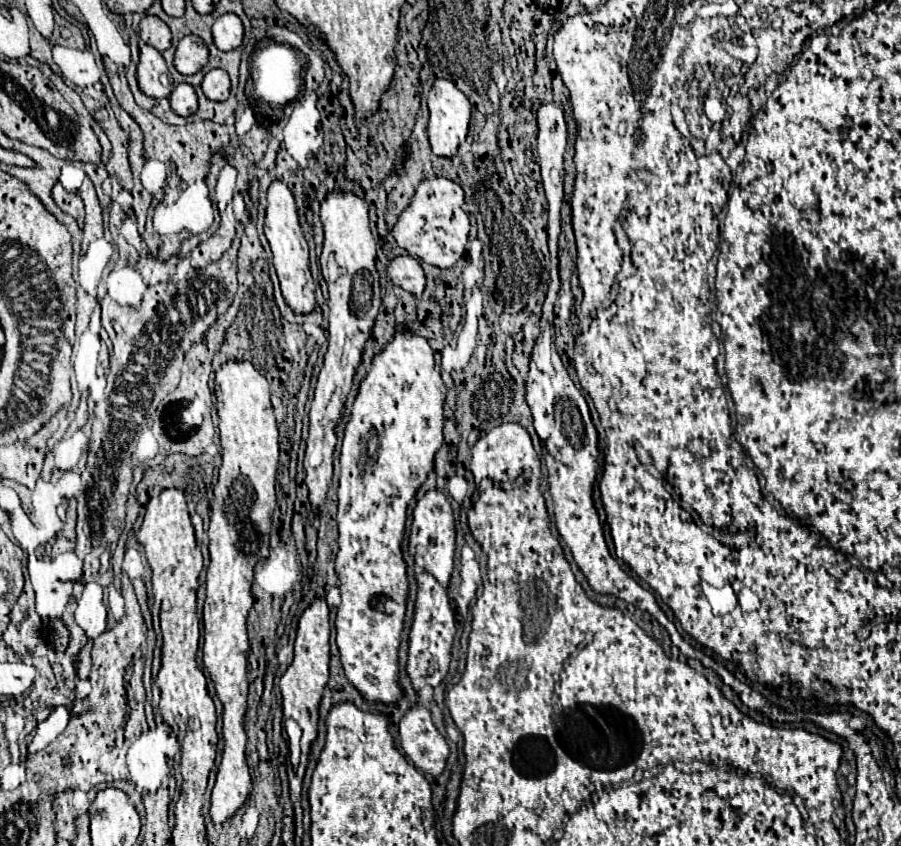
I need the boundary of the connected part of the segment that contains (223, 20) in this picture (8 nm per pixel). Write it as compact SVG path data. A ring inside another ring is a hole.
M225 13L221 15L215 25L213 25L213 41L217 49L221 51L231 51L237 49L243 41L243 23L235 13Z

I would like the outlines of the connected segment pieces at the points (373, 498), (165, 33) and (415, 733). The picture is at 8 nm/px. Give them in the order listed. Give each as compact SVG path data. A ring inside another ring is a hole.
M397 325L393 337L383 351L371 361L359 393L353 403L351 419L345 427L341 449L341 477L339 477L339 553L335 569L341 579L341 605L337 607L337 647L347 679L363 693L367 701L395 703L401 699L397 685L397 649L403 631L405 601L407 601L407 569L401 555L401 541L405 531L405 511L419 485L433 469L433 457L443 443L443 403L445 385L435 371L433 349L425 337L417 335L405 325Z
M143 15L141 23L139 23L139 37L155 47L157 51L165 51L171 47L171 31L169 27L155 15Z
M417 703L403 715L399 723L399 739L405 755L415 763L415 767L435 777L445 769L449 747L423 705Z

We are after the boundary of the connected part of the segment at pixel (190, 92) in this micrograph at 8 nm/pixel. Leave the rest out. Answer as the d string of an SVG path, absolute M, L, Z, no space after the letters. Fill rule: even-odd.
M181 83L173 89L171 97L169 97L169 103L171 103L171 109L181 115L181 117L189 117L197 111L197 95L195 95L195 89L187 83Z

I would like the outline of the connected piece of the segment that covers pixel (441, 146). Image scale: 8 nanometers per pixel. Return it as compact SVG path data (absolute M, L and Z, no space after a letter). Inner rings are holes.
M437 79L429 95L429 143L435 155L451 157L457 147L465 141L469 119L471 119L471 103L457 89L457 85L449 79Z

